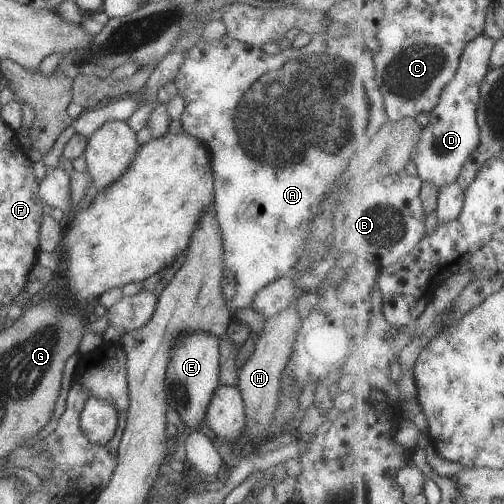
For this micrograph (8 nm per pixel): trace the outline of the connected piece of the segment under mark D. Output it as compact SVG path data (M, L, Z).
M481 35L466 46L457 74L443 89L439 104L430 112L429 123L424 127L418 145L413 149L412 160L418 176L424 182L436 184L440 190L460 175L463 164L478 149L482 141L478 123L478 106L482 100L482 82L490 72L490 58L496 40Z

